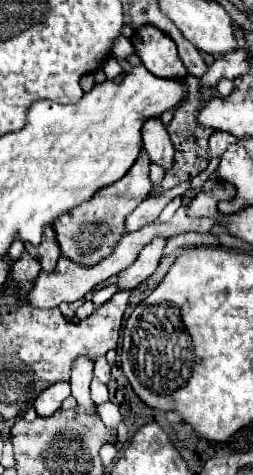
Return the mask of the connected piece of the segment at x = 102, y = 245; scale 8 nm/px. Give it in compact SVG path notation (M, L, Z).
M142 150L140 158L126 172L126 178L120 178L118 182L104 186L102 190L98 190L98 194L94 194L94 198L90 198L90 202L82 202L82 206L74 206L74 210L68 210L66 214L62 214L54 220L52 228L56 232L56 240L58 240L58 246L60 246L60 252L64 258L74 260L74 264L94 266L102 258L108 258L114 252L118 238L122 238L126 234L126 230L122 230L126 216L146 196L152 194L152 182L150 182L150 168L148 166L150 166L150 160Z

